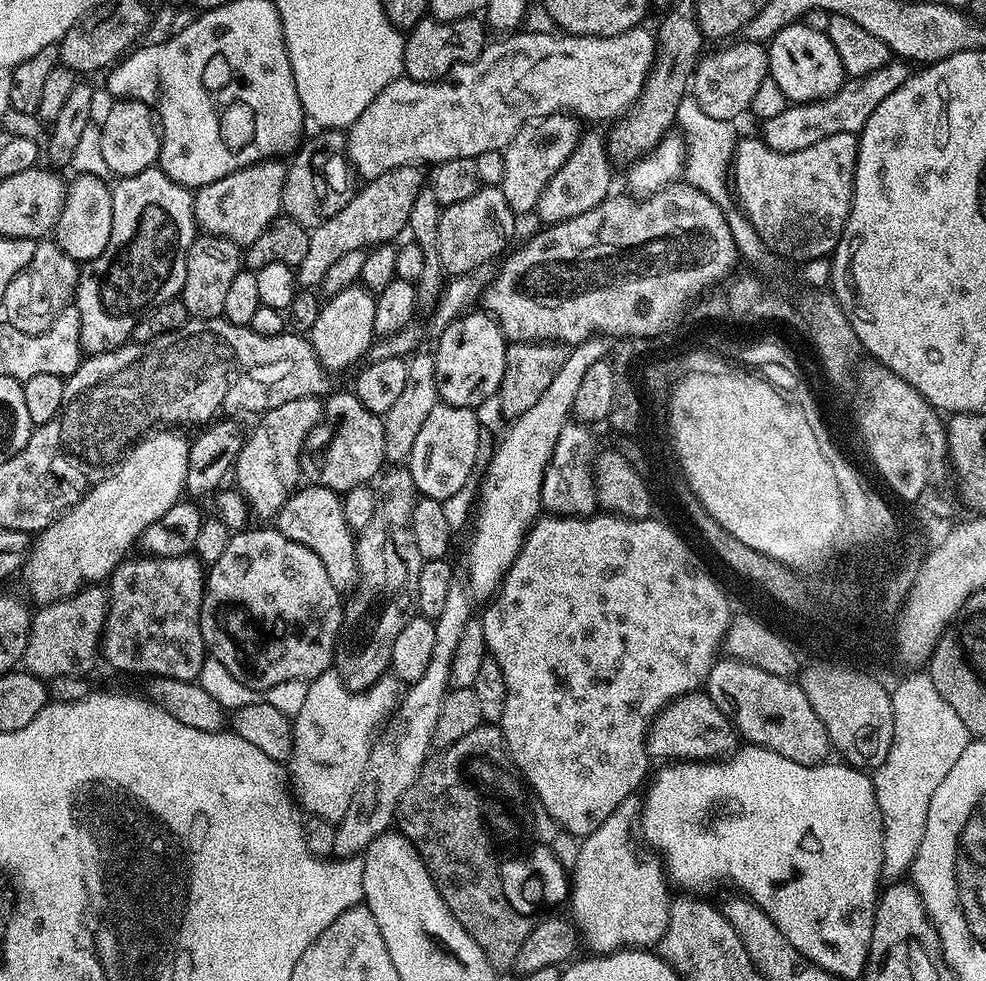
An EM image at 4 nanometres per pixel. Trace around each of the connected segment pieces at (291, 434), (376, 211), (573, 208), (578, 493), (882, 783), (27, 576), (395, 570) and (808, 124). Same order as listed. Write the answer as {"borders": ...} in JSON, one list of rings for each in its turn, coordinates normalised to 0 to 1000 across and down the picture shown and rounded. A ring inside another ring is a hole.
{"borders":[[[[319,404],[298,406],[286,414],[274,416],[263,425],[257,440],[251,441],[245,459],[237,474],[237,497],[244,504],[257,523],[279,528],[306,489],[306,466],[312,443],[325,431],[328,411]]],[[[413,167],[372,185],[368,189],[370,192],[366,196],[364,193],[355,206],[351,206],[351,210],[339,218],[339,222],[331,222],[331,226],[315,233],[310,261],[299,274],[303,293],[316,296],[328,291],[331,275],[335,275],[335,271],[339,271],[347,259],[355,259],[355,255],[372,255],[382,249],[401,246],[401,241],[414,232],[416,214],[420,214],[420,202],[424,202],[432,190],[430,175],[429,170]]],[[[593,134],[587,143],[582,156],[567,171],[562,180],[554,188],[544,207],[543,219],[549,224],[549,229],[559,230],[569,228],[578,222],[586,221],[602,210],[609,209],[620,197],[621,162],[617,158],[617,148],[614,138],[610,135]]],[[[577,430],[572,433],[570,442],[566,442],[566,451],[562,455],[562,463],[554,475],[554,483],[550,489],[551,521],[563,526],[599,526],[605,521],[604,482],[602,474],[605,470],[606,456],[604,444],[599,435],[591,430]]],[[[925,683],[918,693],[904,702],[905,723],[907,724],[907,752],[897,776],[887,784],[884,800],[890,813],[890,826],[895,826],[897,839],[897,887],[896,892],[902,898],[909,899],[913,893],[922,888],[925,879],[931,871],[931,862],[935,862],[935,854],[939,850],[939,830],[943,826],[943,813],[947,813],[947,805],[955,798],[955,793],[963,789],[968,777],[976,773],[976,765],[984,756],[980,740],[976,740],[976,732],[968,728],[963,716],[951,707],[947,695],[940,684]]],[[[158,438],[135,453],[129,464],[111,480],[109,487],[98,491],[66,526],[60,526],[50,538],[40,543],[22,580],[24,595],[29,603],[27,607],[33,613],[37,611],[38,617],[66,612],[84,599],[109,592],[118,578],[125,575],[133,564],[130,562],[133,561],[134,554],[136,557],[148,538],[164,528],[188,505],[193,449],[178,440],[182,439]]],[[[395,476],[384,486],[379,501],[379,524],[375,533],[364,539],[361,546],[361,576],[365,582],[363,595],[366,600],[369,598],[369,603],[362,602],[357,606],[362,608],[352,609],[350,637],[345,651],[341,653],[340,684],[358,703],[375,700],[395,684],[400,650],[408,646],[408,638],[412,638],[412,634],[416,634],[424,624],[424,585],[428,585],[431,573],[428,565],[424,565],[424,552],[420,552],[418,521],[424,503],[414,476]]],[[[906,59],[899,67],[895,67],[895,71],[886,71],[883,75],[857,81],[856,87],[838,100],[822,102],[818,106],[800,105],[799,110],[793,116],[774,123],[773,142],[785,153],[804,155],[805,153],[817,153],[817,149],[826,149],[826,145],[834,145],[834,141],[842,141],[842,137],[862,137],[863,135],[870,137],[878,128],[882,116],[886,116],[886,112],[890,112],[890,107],[899,100],[903,100],[903,96],[907,96],[907,92],[911,92],[911,88],[915,88],[915,84],[919,84],[922,76],[922,66],[912,59]]]]}

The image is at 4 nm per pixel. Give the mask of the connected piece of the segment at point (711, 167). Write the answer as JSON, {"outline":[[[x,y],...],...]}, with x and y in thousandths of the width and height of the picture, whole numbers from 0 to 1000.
{"outline":[[[700,96],[695,97],[687,109],[685,125],[691,130],[689,134],[696,148],[696,168],[693,176],[695,187],[716,198],[730,211],[739,211],[739,206],[744,202],[739,183],[741,163],[748,146],[747,125],[738,121],[722,120],[720,116],[713,115],[707,102]]]}

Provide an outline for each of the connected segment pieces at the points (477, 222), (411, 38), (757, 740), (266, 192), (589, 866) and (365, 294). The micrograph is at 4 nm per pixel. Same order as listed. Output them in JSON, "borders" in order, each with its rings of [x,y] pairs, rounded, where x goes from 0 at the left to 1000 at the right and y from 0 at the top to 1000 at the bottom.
{"borders":[[[[488,190],[470,206],[453,209],[444,226],[444,257],[451,278],[455,282],[468,281],[490,269],[499,269],[502,261],[510,262],[523,236],[523,224],[524,217],[513,206],[513,198],[506,190]]],[[[483,16],[463,20],[425,20],[413,34],[410,43],[410,77],[426,86],[437,86],[439,82],[457,78],[465,67],[481,63],[493,48],[493,24]]],[[[730,671],[722,678],[716,706],[734,731],[740,732],[744,742],[746,737],[760,759],[780,762],[813,781],[835,779],[841,774],[840,745],[834,732],[826,728],[826,720],[822,720],[810,696],[781,687],[756,673]]],[[[284,161],[263,163],[245,173],[237,173],[237,177],[221,181],[221,186],[198,193],[193,219],[199,223],[204,238],[228,241],[244,251],[254,250],[262,243],[262,239],[266,239],[266,234],[270,234],[270,230],[274,230],[279,220],[285,219],[284,207],[290,175],[291,168]]],[[[639,810],[623,826],[623,830],[619,830],[619,834],[615,834],[615,838],[611,838],[611,842],[606,842],[606,846],[602,846],[598,851],[591,853],[588,870],[584,873],[584,886],[578,889],[578,918],[580,917],[580,931],[578,937],[585,947],[590,948],[590,962],[597,967],[600,972],[612,972],[615,970],[627,970],[631,966],[652,966],[660,967],[662,964],[668,963],[670,956],[675,952],[675,944],[680,936],[680,912],[677,913],[677,905],[680,906],[680,898],[675,892],[672,876],[664,864],[656,859],[649,858],[645,861],[645,852],[647,856],[647,837],[651,827],[651,820],[644,810]]],[[[368,292],[348,294],[341,302],[334,302],[324,311],[319,319],[320,327],[316,330],[314,346],[316,356],[323,361],[329,375],[343,379],[349,373],[361,370],[364,365],[372,364],[373,355],[377,351],[379,336],[379,312],[381,302]]]]}

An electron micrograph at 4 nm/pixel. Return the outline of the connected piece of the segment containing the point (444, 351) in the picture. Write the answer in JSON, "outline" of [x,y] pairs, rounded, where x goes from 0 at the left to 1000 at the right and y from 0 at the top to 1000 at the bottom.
{"outline":[[[476,316],[466,322],[441,348],[442,403],[456,414],[486,417],[502,403],[513,377],[516,348],[502,322],[494,317]]]}

